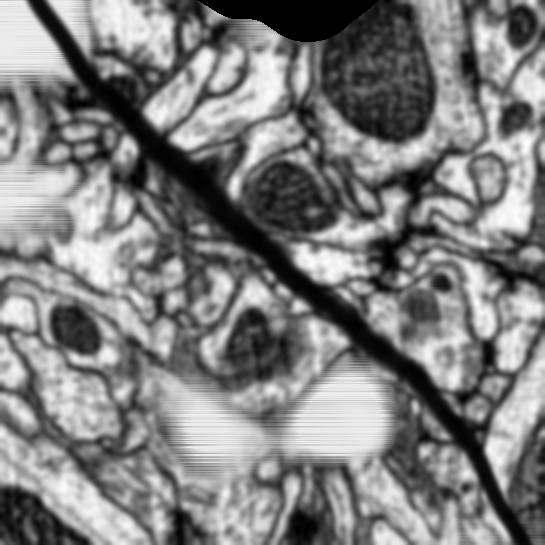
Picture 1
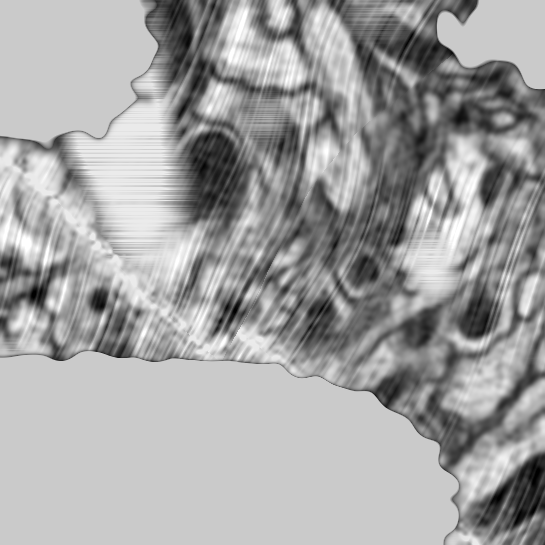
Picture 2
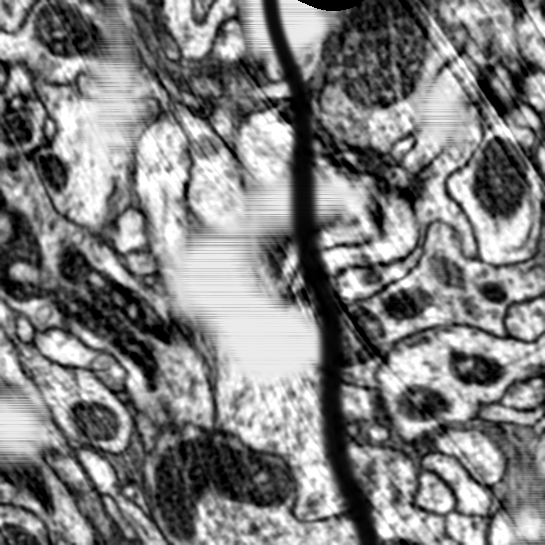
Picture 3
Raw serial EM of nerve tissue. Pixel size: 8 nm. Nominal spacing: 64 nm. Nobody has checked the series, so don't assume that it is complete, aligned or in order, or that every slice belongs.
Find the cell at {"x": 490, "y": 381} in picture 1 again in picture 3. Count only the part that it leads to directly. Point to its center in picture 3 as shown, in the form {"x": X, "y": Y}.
{"x": 526, "y": 395}

